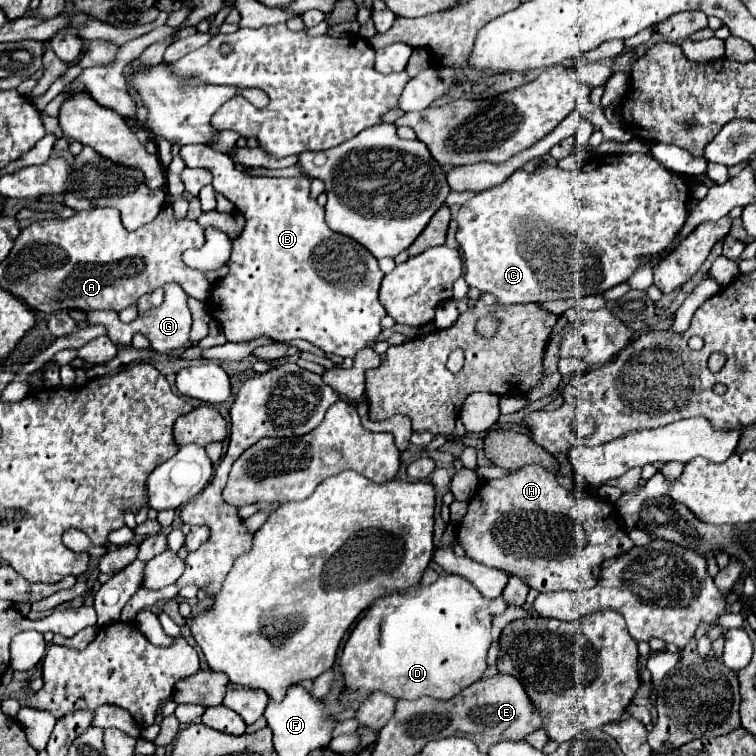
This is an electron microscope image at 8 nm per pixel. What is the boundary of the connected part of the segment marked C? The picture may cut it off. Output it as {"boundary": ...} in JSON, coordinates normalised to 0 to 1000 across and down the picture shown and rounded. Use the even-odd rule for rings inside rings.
{"boundary":[[[787,204],[782,206],[766,225],[753,228],[742,222],[724,222],[708,230],[700,230],[694,225],[679,228],[665,243],[652,246],[647,251],[634,254],[628,262],[615,267],[604,286],[604,320],[615,339],[615,370],[620,378],[634,381],[636,386],[649,386],[660,394],[663,402],[697,402],[697,399],[724,399],[724,397],[739,397],[739,394],[771,394],[779,389],[798,389],[800,384],[827,373],[840,357],[843,357],[843,341],[851,336],[866,336],[885,325],[885,320],[893,315],[896,304],[903,302],[909,291],[909,265],[911,265],[911,246],[903,238],[903,233],[882,225],[874,214],[869,214],[861,204]]]}

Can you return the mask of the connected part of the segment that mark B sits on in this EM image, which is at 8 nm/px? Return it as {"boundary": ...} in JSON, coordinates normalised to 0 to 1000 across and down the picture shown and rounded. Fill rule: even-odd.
{"boundary":[[[269,190],[239,193],[237,204],[250,222],[279,225],[282,249],[306,265],[327,291],[321,307],[306,317],[300,365],[282,376],[279,397],[274,397],[279,421],[290,426],[303,452],[335,450],[343,444],[356,444],[366,452],[401,447],[433,468],[467,474],[488,452],[499,450],[504,421],[509,418],[509,407],[499,397],[507,360],[485,328],[462,312],[440,307],[430,296],[427,275],[409,262],[411,241],[406,235],[332,235],[308,220],[303,204]]]}

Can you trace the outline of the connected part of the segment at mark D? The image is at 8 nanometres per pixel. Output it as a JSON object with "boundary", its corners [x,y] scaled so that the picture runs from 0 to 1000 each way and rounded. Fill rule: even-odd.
{"boundary":[[[602,759],[583,762],[570,775],[520,783],[493,796],[493,802],[472,823],[454,854],[448,878],[454,913],[483,918],[507,915],[520,921],[522,926],[549,926],[557,921],[594,926],[639,894],[639,889],[644,886],[644,860],[649,849],[649,812],[636,783],[615,765],[607,765]]]}

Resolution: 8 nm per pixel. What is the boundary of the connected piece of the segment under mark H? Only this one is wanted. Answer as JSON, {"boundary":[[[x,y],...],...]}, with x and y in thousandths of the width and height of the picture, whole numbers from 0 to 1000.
{"boundary":[[[692,616],[681,627],[663,635],[644,635],[626,661],[607,693],[604,717],[615,733],[642,749],[660,751],[673,762],[687,762],[700,778],[710,783],[737,780],[774,780],[784,778],[795,767],[795,746],[806,738],[821,735],[837,725],[835,712],[821,701],[813,669],[798,664],[792,653],[782,651],[750,651],[737,640],[734,630],[713,616]]]}

